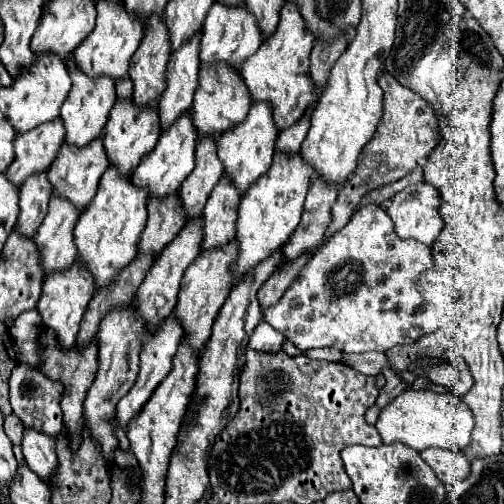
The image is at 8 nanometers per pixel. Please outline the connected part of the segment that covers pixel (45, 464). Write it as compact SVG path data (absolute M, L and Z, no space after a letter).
M24 432L22 452L26 458L28 468L50 488L56 490L56 474L58 474L58 454L56 454L56 440L50 436L42 436L38 432Z

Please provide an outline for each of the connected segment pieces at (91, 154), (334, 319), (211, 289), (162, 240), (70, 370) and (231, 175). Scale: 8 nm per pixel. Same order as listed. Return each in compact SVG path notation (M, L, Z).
M98 140L98 144L90 144L90 148L82 148L82 152L74 152L74 148L66 148L66 144L62 144L58 152L58 160L54 160L50 172L46 174L52 186L52 196L70 200L74 208L82 212L94 200L98 192L98 182L104 172L106 172L106 156L102 156L102 140Z
M366 204L362 206L360 210L356 210L350 218L350 222L340 228L326 244L322 244L308 260L308 264L300 270L300 276L294 280L294 284L286 290L286 294L282 296L282 300L276 304L276 306L270 306L268 310L264 310L264 320L268 324L272 324L278 332L282 332L290 342L294 342L300 350L310 350L310 348L336 348L340 352L370 352L370 350L376 350L376 352L388 352L390 348L394 346L402 346L402 344L414 344L420 336L424 334L430 334L432 330L438 328L438 320L434 318L434 314L428 310L426 302L422 300L418 288L416 288L416 282L422 274L424 268L430 268L432 266L432 254L430 254L430 248L424 246L424 244L418 244L416 240L400 240L396 234L394 234L394 228L392 228L392 220L388 216L388 212L384 208L380 208L378 204Z
M234 242L226 244L226 248L206 252L206 256L200 254L190 264L190 268L184 272L174 314L180 320L180 326L184 330L182 340L192 348L194 354L200 354L204 350L204 346L212 334L212 324L214 324L224 300L230 294L230 288L226 288L226 264L230 264L230 260L234 260Z
M176 194L170 200L148 200L148 224L142 232L138 254L152 254L156 258L184 224L186 220L182 220Z
M42 332L42 342L46 344L46 364L42 364L42 374L54 382L60 382L64 386L60 408L64 412L64 432L68 438L68 444L72 450L78 450L82 444L82 430L84 430L84 414L82 414L82 402L86 398L86 392L96 376L98 370L98 346L96 340L90 344L90 348L84 348L78 352L78 348L72 348L70 352L62 352L58 344L54 344L52 332Z
M252 104L242 126L234 128L234 132L226 132L222 140L216 140L218 158L224 166L224 176L232 180L232 186L240 194L246 194L248 188L270 170L276 138L278 138L278 130L274 128L274 122L270 120L270 108L266 108L266 104Z

